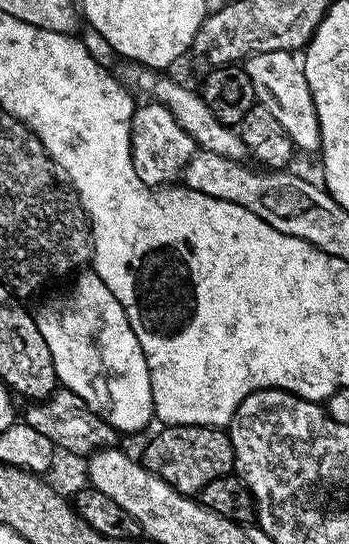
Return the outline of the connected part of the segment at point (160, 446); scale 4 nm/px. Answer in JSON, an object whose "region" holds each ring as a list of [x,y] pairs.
{"region":[[[164,426],[145,444],[142,461],[154,476],[189,496],[199,495],[210,480],[218,480],[218,476],[234,470],[234,452],[228,431],[214,426]]]}

